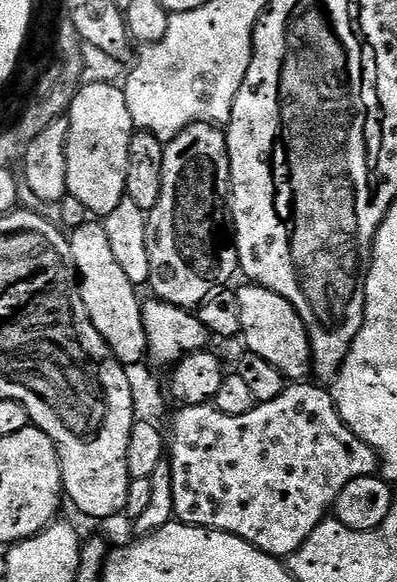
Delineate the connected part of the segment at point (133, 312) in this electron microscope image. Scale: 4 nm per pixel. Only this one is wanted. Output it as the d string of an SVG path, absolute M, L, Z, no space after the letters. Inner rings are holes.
M89 222L85 226L70 229L71 253L75 271L79 273L85 310L97 326L97 334L105 338L109 350L125 366L139 364L148 359L147 335L143 325L143 304L137 286L125 278L125 273L109 246L109 234L105 234L102 223ZM96 223L96 224L95 224Z

